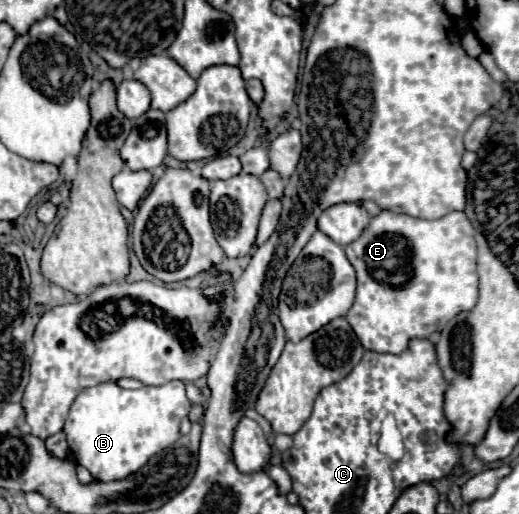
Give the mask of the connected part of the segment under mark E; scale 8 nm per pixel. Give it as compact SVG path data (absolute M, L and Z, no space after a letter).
M382 210L370 220L360 238L344 248L344 252L358 278L356 300L346 314L346 320L366 350L400 354L408 348L412 338L428 338L432 332L442 330L456 314L476 306L476 242L472 224L464 212L452 212L438 220L422 220Z

